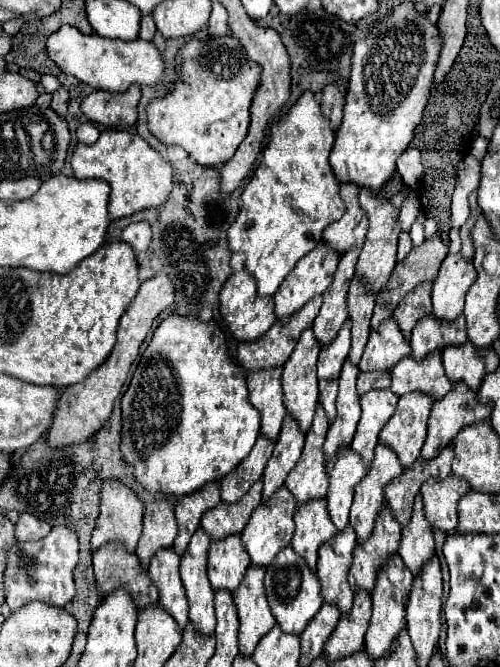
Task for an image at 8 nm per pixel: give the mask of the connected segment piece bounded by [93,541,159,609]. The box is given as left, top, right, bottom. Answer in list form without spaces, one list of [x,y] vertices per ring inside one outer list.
[[[109,541],[93,551],[93,569],[99,589],[105,595],[125,587],[139,609],[153,605],[159,597],[157,587],[153,585],[149,573],[141,567],[139,557],[129,553],[119,541]]]

